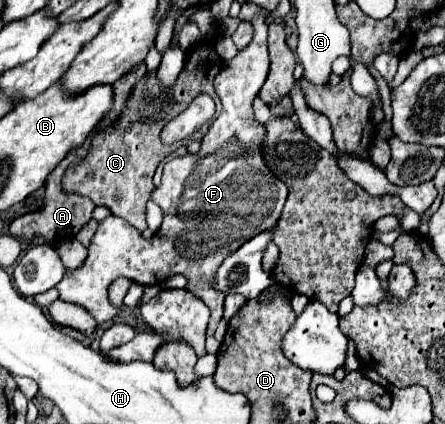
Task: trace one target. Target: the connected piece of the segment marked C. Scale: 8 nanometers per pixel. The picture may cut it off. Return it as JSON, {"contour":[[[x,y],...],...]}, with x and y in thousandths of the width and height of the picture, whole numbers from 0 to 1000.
{"contour":[[[449,101],[422,134],[413,167],[404,172],[396,200],[387,210],[369,210],[355,200],[355,191],[342,177],[328,177],[297,215],[297,229],[288,238],[288,252],[274,262],[270,281],[252,304],[238,304],[229,314],[211,318],[207,347],[198,370],[175,384],[171,394],[153,399],[144,413],[144,446],[148,455],[180,455],[202,465],[216,483],[238,483],[252,507],[274,512],[310,545],[328,540],[328,512],[324,493],[337,474],[337,460],[346,450],[346,403],[369,380],[369,370],[400,347],[418,342],[422,333],[391,337],[387,347],[369,347],[360,337],[360,309],[369,290],[404,271],[440,224],[472,210],[476,186],[485,172],[494,172],[494,139],[481,120],[476,101]]]}

